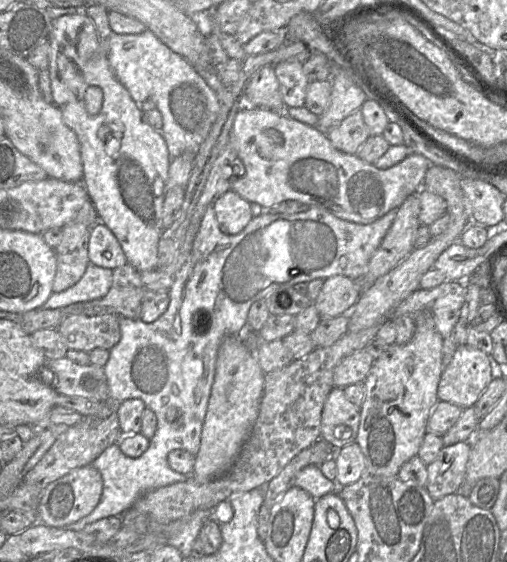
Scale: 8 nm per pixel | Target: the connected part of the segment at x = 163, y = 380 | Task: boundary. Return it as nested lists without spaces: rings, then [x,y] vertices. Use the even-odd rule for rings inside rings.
[[[213,205],[209,206],[206,209],[201,220],[199,230],[193,242],[191,253],[187,261],[184,263],[184,265],[177,273],[174,283],[168,290],[169,305],[166,311],[158,319],[151,323],[145,323],[140,319],[134,320],[123,318],[122,316],[120,316],[119,326],[121,338],[119,342],[109,350],[109,359],[107,363],[103,366],[108,381],[110,401],[112,403],[119,403],[128,399],[142,400],[145,406],[151,409],[156,415],[157,418],[156,432],[149,441],[148,449],[140,457],[130,458],[126,456],[121,451],[118,443],[114,443],[107,447],[92,462],[92,465],[99,470],[103,479],[103,490],[100,501],[90,514],[66,526],[65,528],[73,531],[81,531],[87,524],[96,522],[102,518],[109,516],[122,516],[122,514],[126,510],[131,508],[133,503],[142,494],[177,482],[187,481],[190,475],[184,475],[171,469],[167,461],[167,456],[172,450],[176,449],[186,450],[192,455],[196,456],[200,449],[202,427],[206,416],[208,401],[215,376],[217,353],[222,341],[228,336],[242,336],[247,327],[248,311],[251,304],[260,299],[264,300],[264,298],[267,295],[269,295],[271,292],[280,287],[292,287],[296,283],[300,282],[308,283],[318,278],[325,280],[332,276],[337,275],[345,276],[347,278],[352,279],[355,282],[359,282],[362,279],[362,277],[366,274],[371,257],[380,246],[383,238],[385,237],[387,231],[389,230],[390,226],[394,221],[397,212],[398,209],[392,209],[384,216],[377,219],[375,222],[364,225],[342,220],[333,215],[328,210],[319,207],[310,207],[305,212],[295,214],[273,214],[268,212],[267,210],[264,210],[261,215],[253,217],[251,221],[247,224],[247,226],[240,233],[236,235],[226,235],[222,233],[218,227]]]

